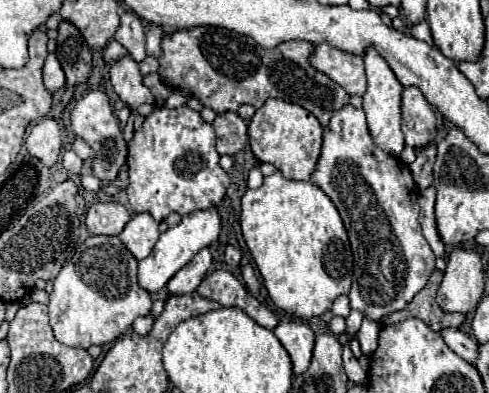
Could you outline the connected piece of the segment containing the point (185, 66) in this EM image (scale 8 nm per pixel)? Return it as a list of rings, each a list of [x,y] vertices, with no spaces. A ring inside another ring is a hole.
[[[194,27],[162,37],[158,73],[172,89],[188,89],[192,97],[216,113],[228,109],[238,111],[244,103],[262,107],[268,97],[278,97],[302,105],[320,121],[322,127],[328,127],[332,113],[350,103],[350,95],[322,71],[314,69],[308,63],[308,57],[308,41],[286,41],[274,49],[264,49],[248,35],[222,27]]]

